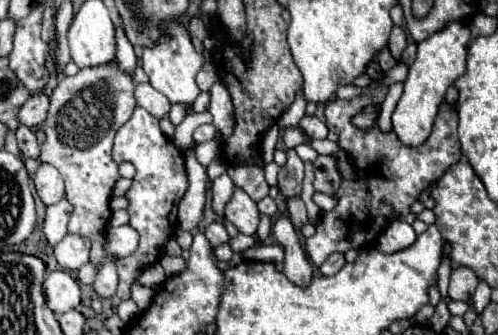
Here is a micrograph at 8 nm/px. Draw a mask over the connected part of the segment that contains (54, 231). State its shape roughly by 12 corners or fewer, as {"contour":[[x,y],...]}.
{"contour":[[73,205],[47,207],[43,231],[51,245],[65,237]]}

